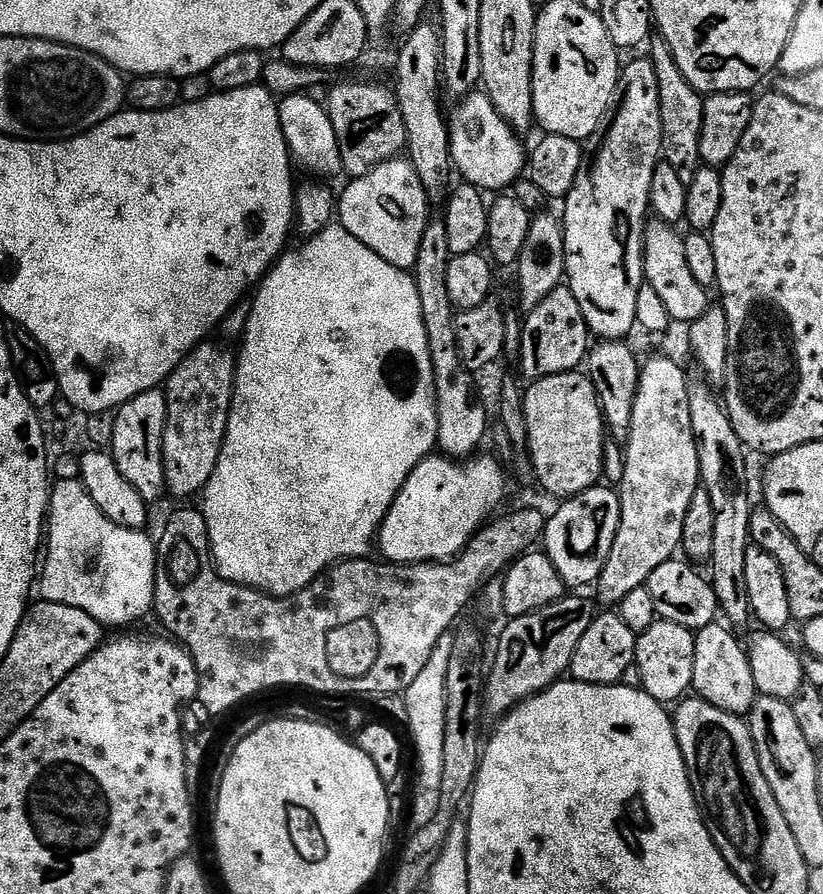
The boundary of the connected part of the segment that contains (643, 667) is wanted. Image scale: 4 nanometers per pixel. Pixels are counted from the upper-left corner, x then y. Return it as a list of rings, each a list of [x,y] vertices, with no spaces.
[[[657,619],[656,624],[650,626],[650,630],[639,633],[636,638],[634,668],[635,671],[640,671],[638,684],[642,691],[665,706],[671,705],[671,700],[679,701],[692,686],[695,645],[696,632],[693,629],[678,626],[678,622],[669,620]]]

